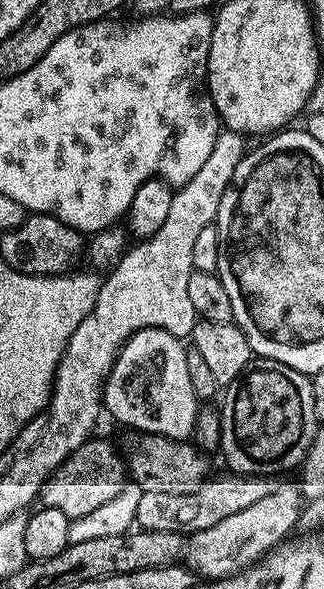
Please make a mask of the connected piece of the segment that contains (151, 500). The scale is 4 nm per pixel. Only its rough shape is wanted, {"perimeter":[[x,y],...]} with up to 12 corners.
{"perimeter":[[223,472],[188,494],[143,492],[135,526],[190,536],[277,492]]}

